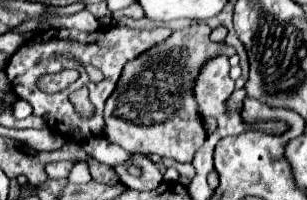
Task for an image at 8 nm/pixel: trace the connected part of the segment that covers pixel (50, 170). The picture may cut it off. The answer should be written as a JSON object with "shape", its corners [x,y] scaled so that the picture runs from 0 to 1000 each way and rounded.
{"shape":[[[212,800],[212,810],[186,810],[186,820],[160,820],[153,830],[153,880],[160,890],[218,890],[225,880],[225,860],[231,860],[231,840],[244,830],[251,810],[225,810],[225,800]]]}

